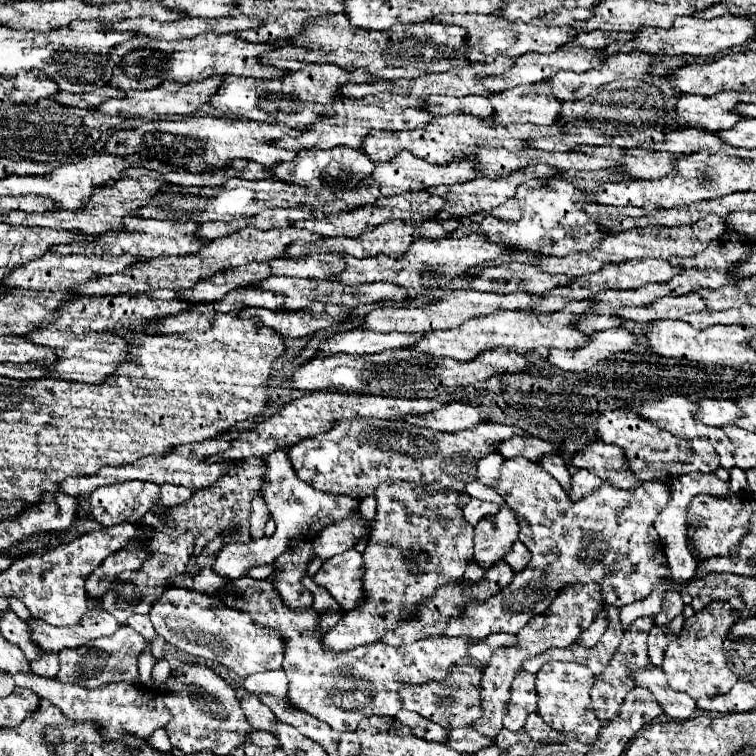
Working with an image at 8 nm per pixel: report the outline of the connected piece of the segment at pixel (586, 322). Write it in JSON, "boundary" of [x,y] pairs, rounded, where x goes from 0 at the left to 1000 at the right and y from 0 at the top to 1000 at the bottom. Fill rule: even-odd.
{"boundary":[[[774,417],[774,422],[766,427],[766,438],[771,440],[787,440],[787,438],[800,438],[808,433],[821,433],[824,422],[819,417],[806,419],[806,417]]]}

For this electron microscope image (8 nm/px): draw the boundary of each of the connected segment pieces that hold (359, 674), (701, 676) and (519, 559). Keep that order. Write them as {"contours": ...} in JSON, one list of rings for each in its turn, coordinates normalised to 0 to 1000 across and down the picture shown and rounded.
{"contours":[[[[319,763],[311,769],[300,769],[292,782],[284,784],[284,790],[292,792],[292,798],[303,806],[321,808],[332,816],[332,821],[351,832],[364,832],[374,843],[374,888],[382,898],[382,925],[396,938],[406,940],[409,946],[419,948],[422,954],[430,954],[443,967],[470,967],[475,954],[491,946],[507,946],[507,948],[522,948],[530,938],[530,922],[528,914],[536,906],[562,906],[567,901],[589,901],[597,893],[597,882],[612,877],[620,869],[620,856],[626,848],[620,843],[565,843],[562,848],[549,848],[530,856],[517,856],[507,848],[488,851],[470,856],[464,861],[440,861],[430,856],[427,837],[422,837],[422,811],[414,806],[401,806],[398,811],[388,811],[385,806],[377,806],[366,779],[348,766],[332,766]]],[[[946,795],[943,800],[938,800],[938,806],[930,806],[927,811],[919,811],[906,821],[901,840],[880,861],[880,872],[874,880],[890,914],[909,917],[917,925],[959,919],[967,914],[975,896],[962,882],[956,864],[956,845],[962,843],[967,827],[975,819],[978,816],[970,811],[970,806],[964,806],[964,800],[959,800],[956,795]]],[[[684,716],[684,718],[679,721],[679,726],[668,734],[668,745],[679,753],[679,758],[692,755],[692,753],[697,750],[700,739],[702,739],[702,731],[700,731],[700,726],[697,726],[689,716]]]]}

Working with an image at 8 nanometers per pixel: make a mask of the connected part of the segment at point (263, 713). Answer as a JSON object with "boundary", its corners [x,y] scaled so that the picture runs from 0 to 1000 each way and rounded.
{"boundary":[[[324,919],[319,927],[319,938],[324,943],[324,948],[329,948],[329,956],[337,964],[348,964],[348,967],[361,967],[364,964],[364,946],[337,922],[337,919]]]}

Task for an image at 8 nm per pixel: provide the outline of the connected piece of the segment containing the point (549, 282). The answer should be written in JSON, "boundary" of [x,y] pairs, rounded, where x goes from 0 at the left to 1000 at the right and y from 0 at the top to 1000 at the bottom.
{"boundary":[[[668,348],[660,353],[644,353],[623,369],[628,385],[676,388],[697,382],[700,388],[724,388],[734,380],[750,377],[755,369],[747,364],[726,364],[697,348]]]}

